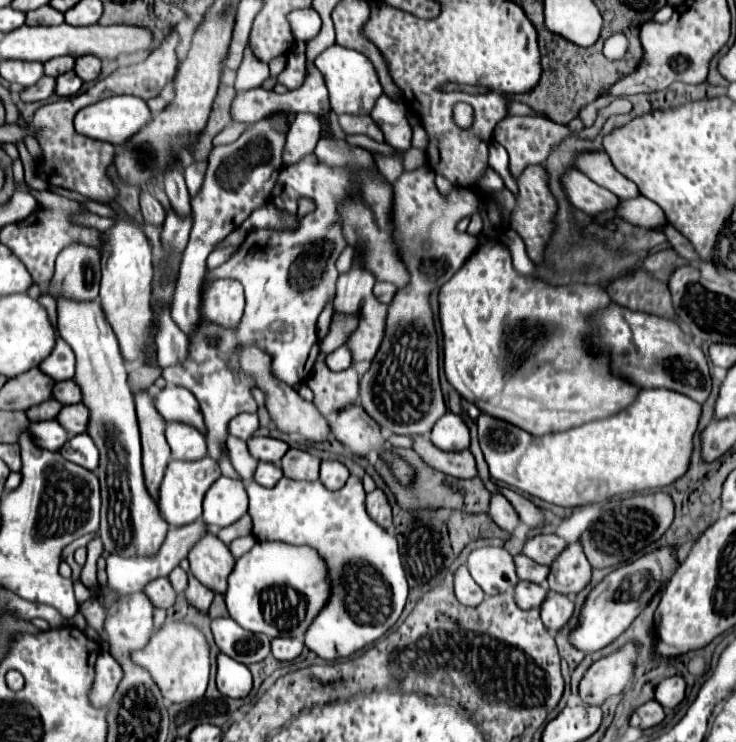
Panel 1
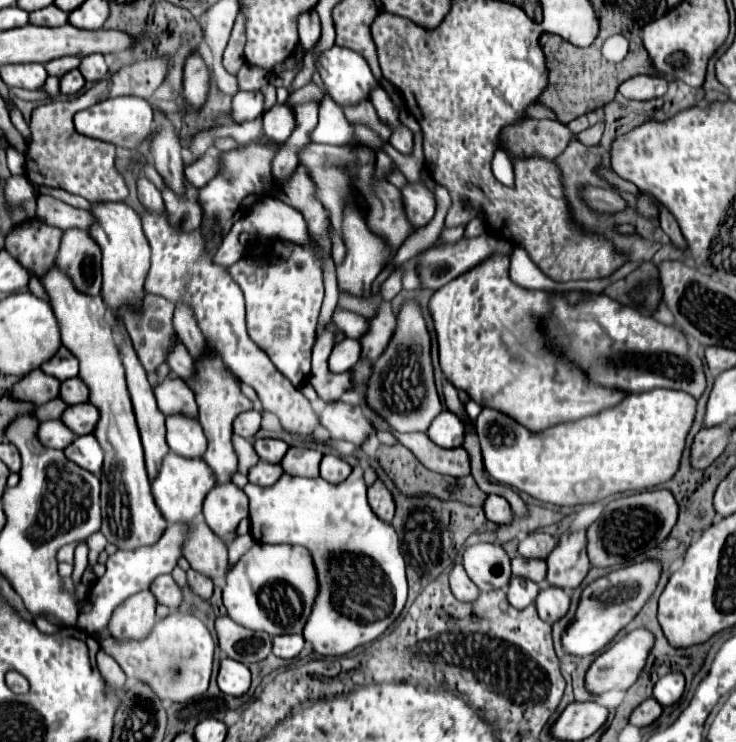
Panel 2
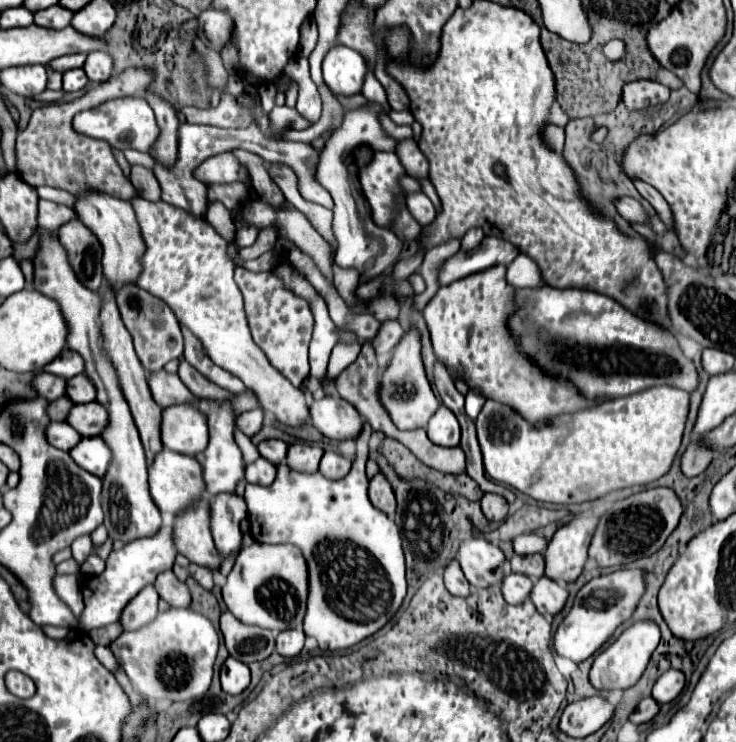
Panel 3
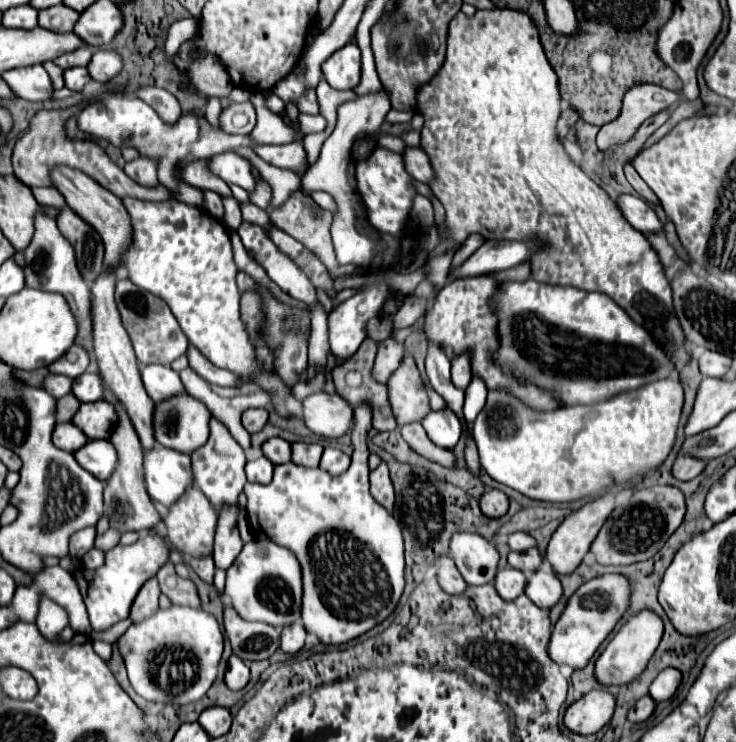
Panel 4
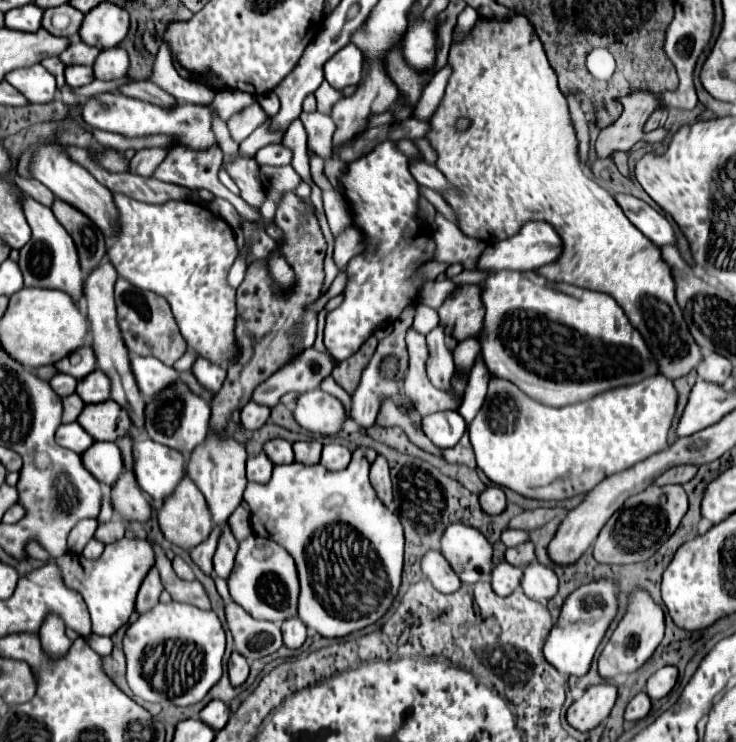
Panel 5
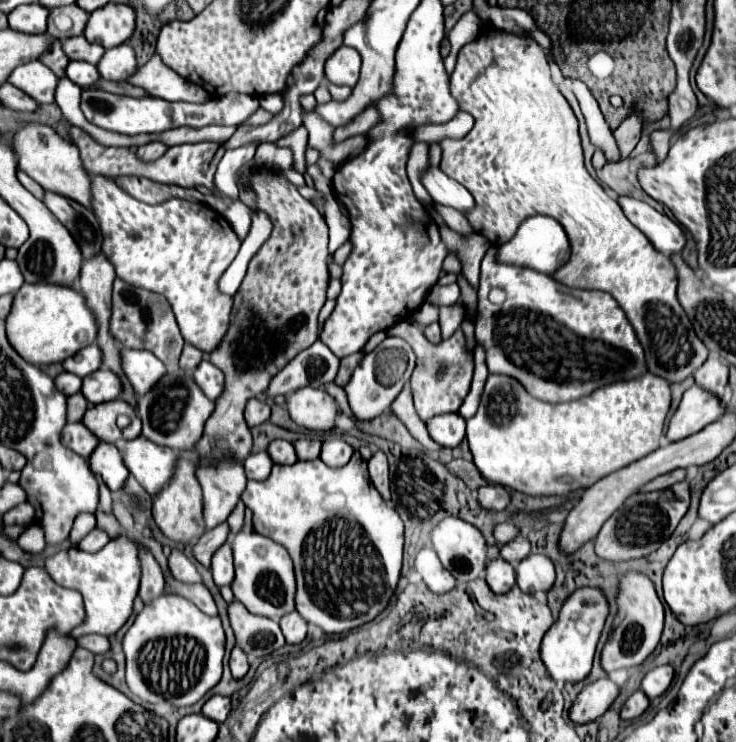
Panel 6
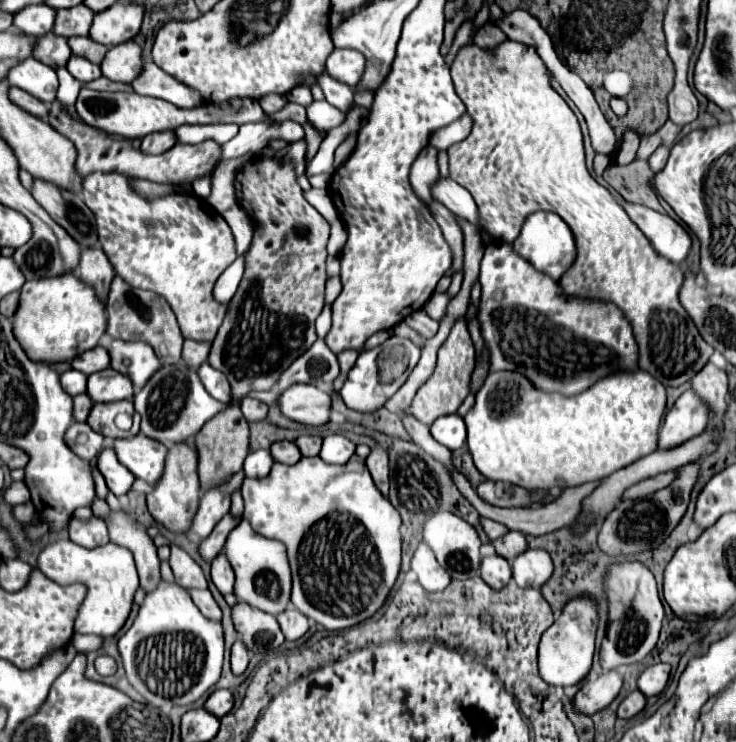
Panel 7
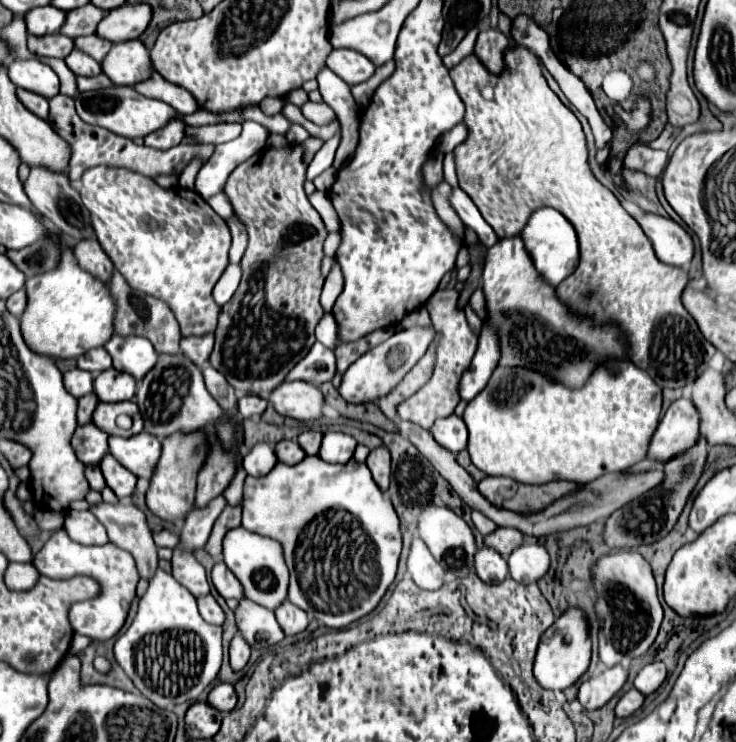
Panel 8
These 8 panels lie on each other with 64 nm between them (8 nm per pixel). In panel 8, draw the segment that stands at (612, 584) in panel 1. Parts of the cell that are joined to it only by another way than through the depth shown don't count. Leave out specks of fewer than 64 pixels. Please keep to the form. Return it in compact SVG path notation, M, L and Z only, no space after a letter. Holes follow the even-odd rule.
M576 608L564 612L540 638L536 660L534 660L534 676L544 690L566 690L570 688L590 664L592 644L588 638L588 622L584 614Z

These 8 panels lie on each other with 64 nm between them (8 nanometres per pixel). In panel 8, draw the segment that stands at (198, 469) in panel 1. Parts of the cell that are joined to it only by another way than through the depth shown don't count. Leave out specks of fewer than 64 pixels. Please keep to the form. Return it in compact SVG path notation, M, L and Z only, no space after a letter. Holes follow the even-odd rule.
M140 432L130 438L110 436L108 446L110 454L138 478L150 478L162 450L160 440L148 432Z

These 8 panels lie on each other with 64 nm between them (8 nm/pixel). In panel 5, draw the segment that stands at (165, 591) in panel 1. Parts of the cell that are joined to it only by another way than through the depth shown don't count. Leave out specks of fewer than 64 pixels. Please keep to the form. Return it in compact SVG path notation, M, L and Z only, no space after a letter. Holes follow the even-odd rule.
M154 542L154 552L156 552L156 566L160 570L160 576L162 576L162 584L164 588L170 592L170 596L178 602L188 602L196 608L202 608L202 610L212 610L210 606L210 598L204 590L204 586L198 582L198 580L192 580L192 582L184 582L180 580L174 570L172 570L172 564L170 560L166 558L164 550Z

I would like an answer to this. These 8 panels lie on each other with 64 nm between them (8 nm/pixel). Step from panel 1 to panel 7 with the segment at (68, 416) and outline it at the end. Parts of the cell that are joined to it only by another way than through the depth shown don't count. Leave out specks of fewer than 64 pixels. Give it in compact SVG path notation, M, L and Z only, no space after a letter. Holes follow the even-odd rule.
M122 400L122 402L110 402L110 404L94 404L94 410L90 412L90 420L88 424L96 430L96 432L102 432L102 436L106 438L130 438L130 436L136 436L140 432L140 416L138 412L134 410L134 404L130 400ZM120 412L126 412L134 418L134 426L128 430L128 432L122 432L116 428L114 424L114 418L116 414Z

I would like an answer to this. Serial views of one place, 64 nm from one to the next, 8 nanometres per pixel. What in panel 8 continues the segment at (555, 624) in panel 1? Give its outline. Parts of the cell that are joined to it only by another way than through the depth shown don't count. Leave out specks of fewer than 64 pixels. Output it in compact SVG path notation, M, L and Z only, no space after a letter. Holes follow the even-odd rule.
M520 544L506 562L510 568L510 576L522 584L536 582L548 572L550 566L548 552L542 544Z

